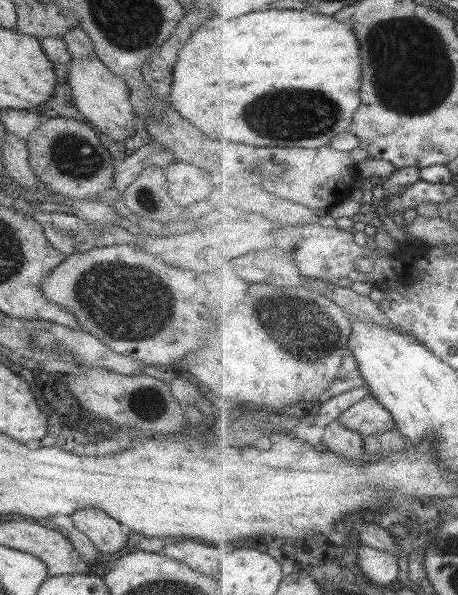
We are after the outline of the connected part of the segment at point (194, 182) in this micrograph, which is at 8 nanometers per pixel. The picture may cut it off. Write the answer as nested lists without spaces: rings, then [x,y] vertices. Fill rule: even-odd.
[[[174,161],[164,168],[169,197],[181,206],[197,206],[201,199],[214,190],[209,174],[196,165]]]

